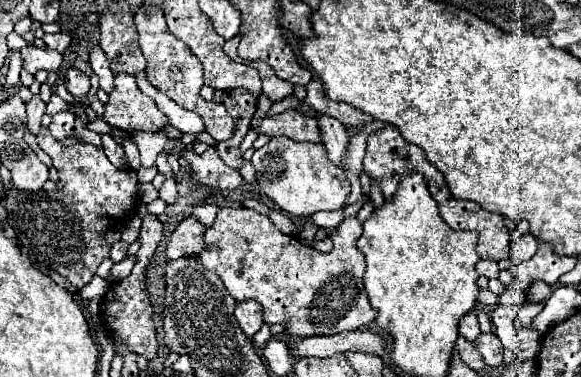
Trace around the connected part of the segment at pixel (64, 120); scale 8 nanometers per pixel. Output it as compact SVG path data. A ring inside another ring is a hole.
M60 111L52 116L50 133L58 141L62 141L66 137L76 137L78 141L102 147L100 135L88 129L88 121L82 121L80 117L69 111Z

